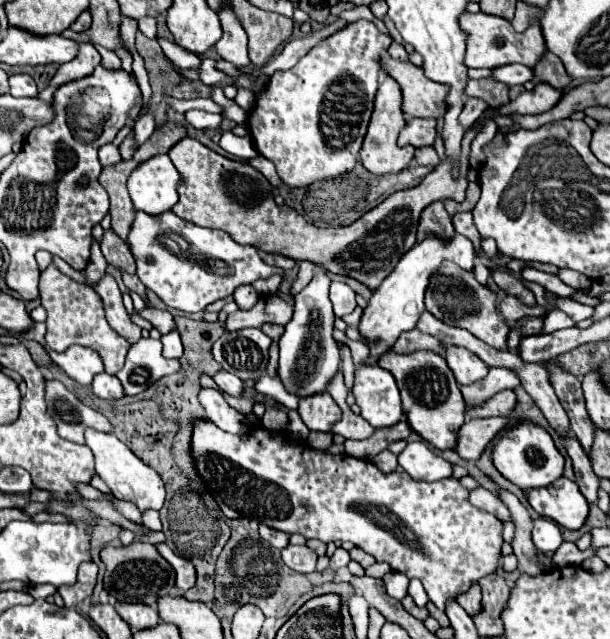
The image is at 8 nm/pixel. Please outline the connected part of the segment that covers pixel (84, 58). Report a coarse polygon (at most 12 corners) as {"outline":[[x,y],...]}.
{"outline":[[81,41],[73,61],[59,65],[39,99],[49,103],[55,87],[89,75],[101,55]]}

